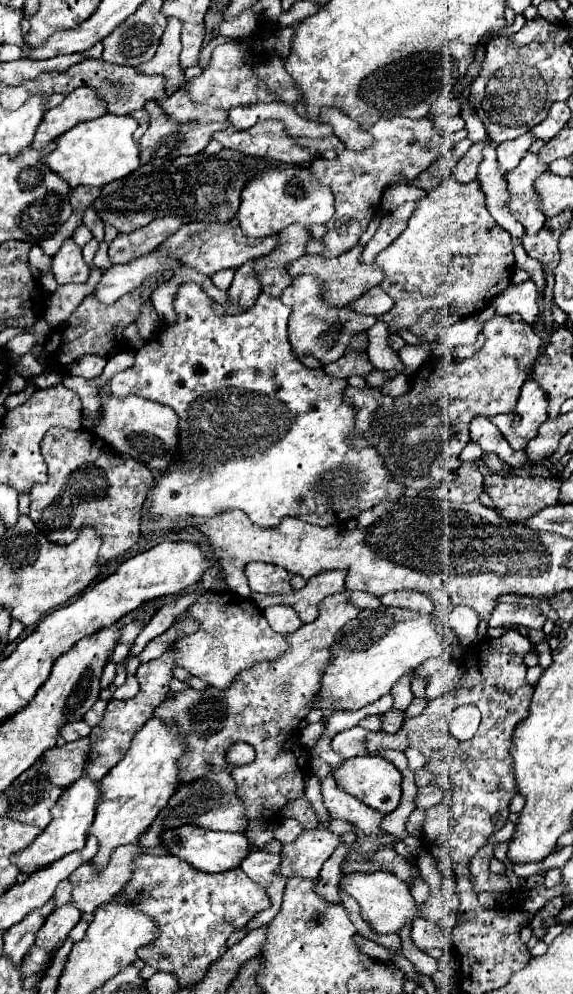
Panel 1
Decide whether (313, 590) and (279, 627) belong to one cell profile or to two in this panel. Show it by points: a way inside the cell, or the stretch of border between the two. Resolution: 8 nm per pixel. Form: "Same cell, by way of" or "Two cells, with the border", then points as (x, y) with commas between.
Two cells, with the border (263, 610), (275, 605), (292, 607), (303, 624)

